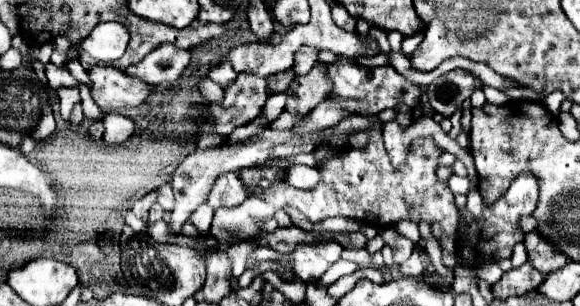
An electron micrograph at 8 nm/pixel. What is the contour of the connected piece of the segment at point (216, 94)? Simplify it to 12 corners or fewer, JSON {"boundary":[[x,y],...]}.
{"boundary":[[201,78],[199,90],[209,102],[221,102],[223,88]]}

